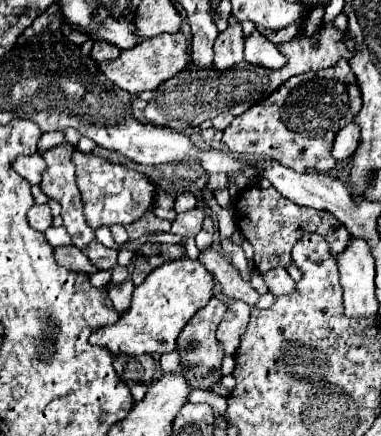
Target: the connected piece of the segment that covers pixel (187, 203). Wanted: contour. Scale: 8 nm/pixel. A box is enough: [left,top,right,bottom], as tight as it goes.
[174,191,198,213]

